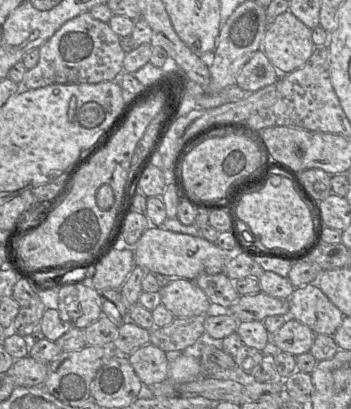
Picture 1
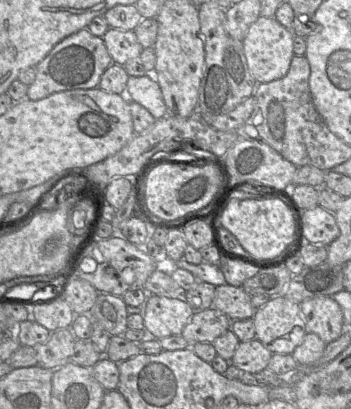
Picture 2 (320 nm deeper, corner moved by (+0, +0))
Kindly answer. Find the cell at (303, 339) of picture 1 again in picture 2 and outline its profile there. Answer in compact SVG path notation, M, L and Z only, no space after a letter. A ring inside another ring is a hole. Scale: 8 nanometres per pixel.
M259 340L240 342L230 363L237 368L255 374L266 369L273 353Z

